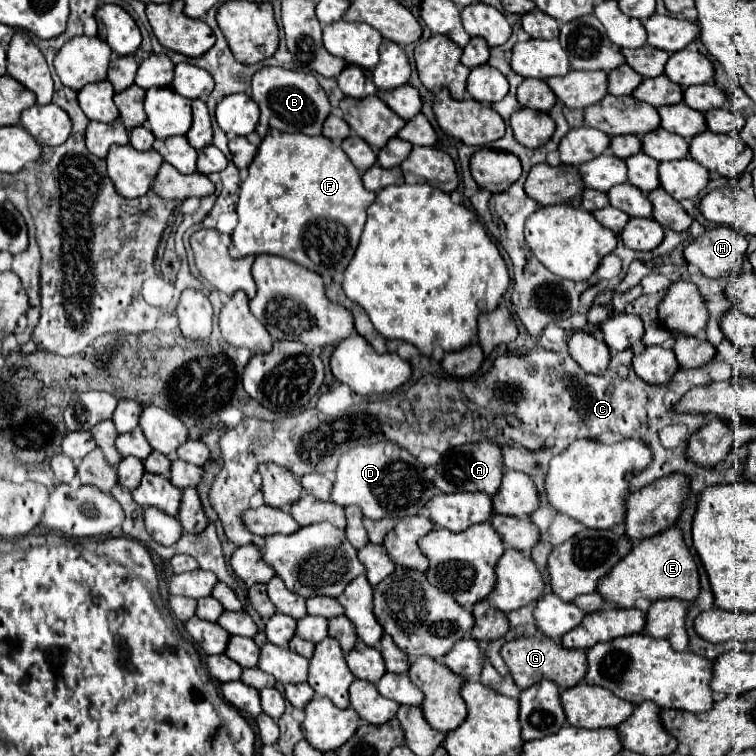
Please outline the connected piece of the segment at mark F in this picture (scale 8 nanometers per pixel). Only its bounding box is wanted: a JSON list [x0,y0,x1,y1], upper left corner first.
[229,130,375,280]

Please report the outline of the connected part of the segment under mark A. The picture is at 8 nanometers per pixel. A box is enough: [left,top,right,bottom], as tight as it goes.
[433,442,503,496]

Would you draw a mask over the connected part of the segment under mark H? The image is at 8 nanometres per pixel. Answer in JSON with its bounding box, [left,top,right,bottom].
[685,226,747,278]

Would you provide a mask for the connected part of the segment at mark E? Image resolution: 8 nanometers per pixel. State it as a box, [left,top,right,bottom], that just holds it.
[597,528,699,608]

